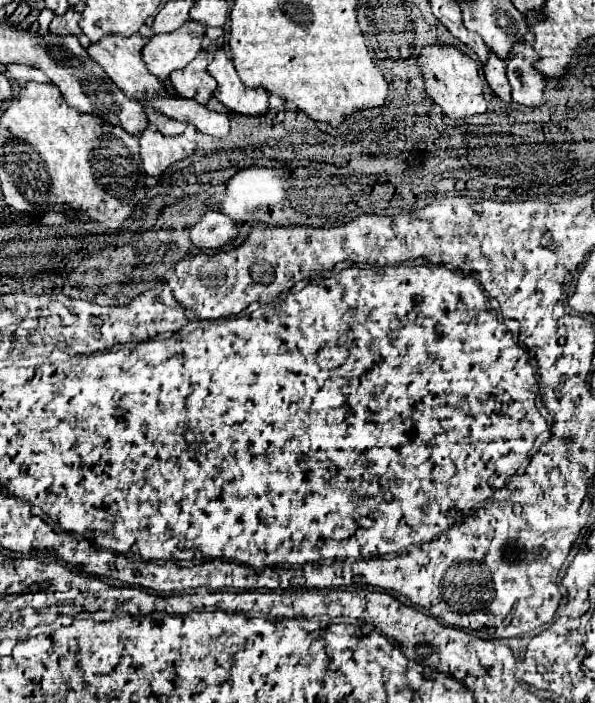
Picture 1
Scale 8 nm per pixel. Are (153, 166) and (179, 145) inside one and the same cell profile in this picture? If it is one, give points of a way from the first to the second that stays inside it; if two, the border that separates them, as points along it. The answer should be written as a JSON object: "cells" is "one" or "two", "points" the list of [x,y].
{"cells":"one","points":[[158,147]]}

